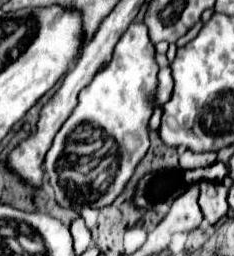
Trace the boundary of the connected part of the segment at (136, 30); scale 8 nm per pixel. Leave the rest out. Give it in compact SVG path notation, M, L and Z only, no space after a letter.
M133 23L119 39L119 43L113 51L111 63L107 67L103 67L103 71L79 93L79 105L75 107L71 117L63 123L63 127L55 135L51 149L47 151L45 171L49 175L51 187L55 189L59 205L71 203L67 197L67 189L61 189L61 179L59 179L61 155L69 147L75 149L79 145L89 145L89 143L99 145L97 151L93 151L93 155L87 161L91 165L91 169L95 169L99 165L107 165L107 167L115 169L113 179L107 185L107 191L97 201L93 201L91 207L93 209L109 207L119 197L125 183L131 179L137 163L143 159L143 155L149 149L147 123L149 123L149 117L153 115L153 107L147 105L149 103L147 99L155 91L157 71L159 71L159 67L155 61L155 47L149 39L147 25Z

